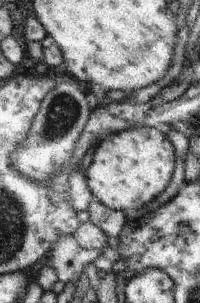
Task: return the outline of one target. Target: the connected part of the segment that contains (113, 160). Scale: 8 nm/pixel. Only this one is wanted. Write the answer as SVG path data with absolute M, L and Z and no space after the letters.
M139 126L115 132L97 144L87 168L87 184L101 204L132 212L146 207L171 184L177 159L171 138L157 128Z

